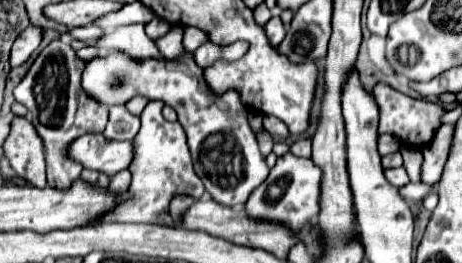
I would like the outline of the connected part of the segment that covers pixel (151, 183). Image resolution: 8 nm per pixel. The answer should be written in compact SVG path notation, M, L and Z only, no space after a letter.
M155 100L145 106L141 112L141 128L137 136L131 140L133 144L133 160L129 164L129 172L133 176L129 186L129 196L133 200L125 200L125 204L117 204L109 216L105 216L103 222L145 222L155 224L157 216L167 210L171 196L175 194L189 194L193 198L201 198L205 192L205 186L201 184L201 178L193 172L191 152L187 146L185 130L179 122L167 122L161 116L163 102Z

